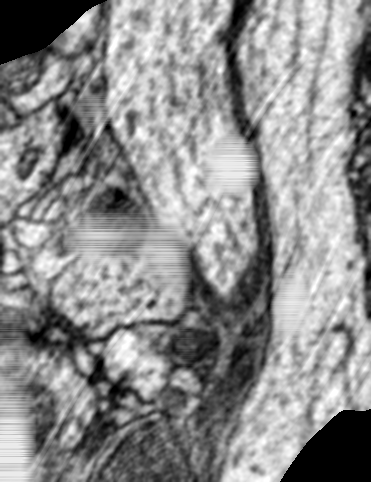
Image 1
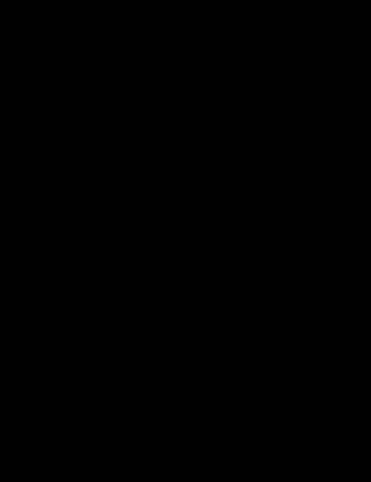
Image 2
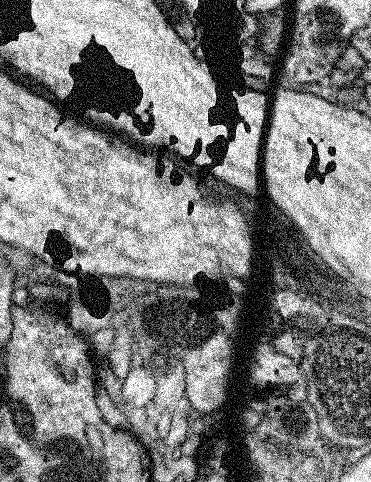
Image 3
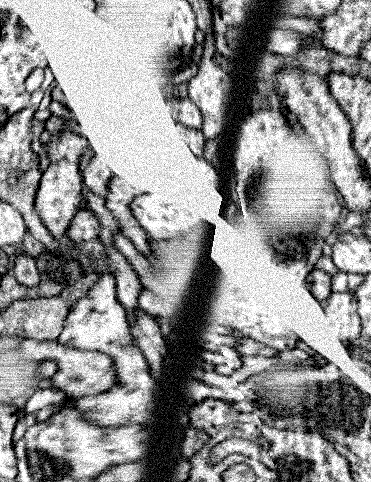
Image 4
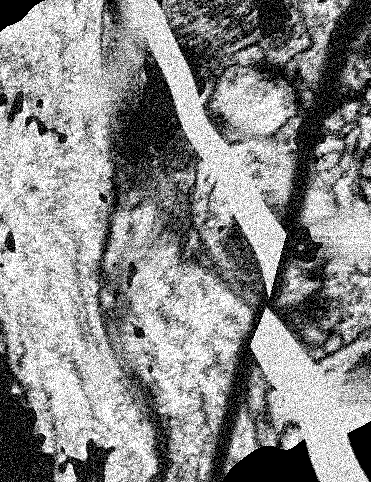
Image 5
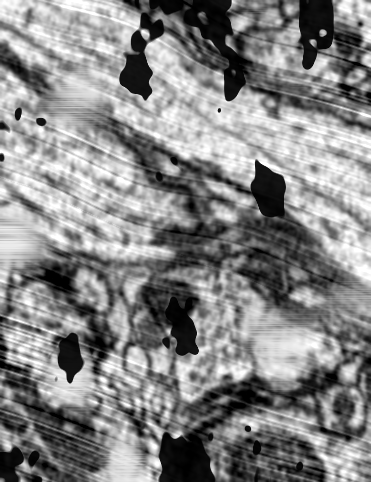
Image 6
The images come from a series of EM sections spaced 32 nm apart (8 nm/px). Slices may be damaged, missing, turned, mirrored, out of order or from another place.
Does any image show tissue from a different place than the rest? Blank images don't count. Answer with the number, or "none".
4

